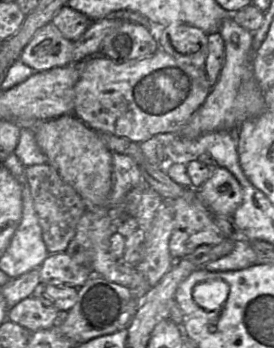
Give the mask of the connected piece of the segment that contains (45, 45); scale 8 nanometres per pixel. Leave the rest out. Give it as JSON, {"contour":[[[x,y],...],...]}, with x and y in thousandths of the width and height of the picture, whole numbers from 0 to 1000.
{"contour":[[[182,63],[131,89],[69,170],[131,204],[234,193],[263,175],[266,124]]]}

